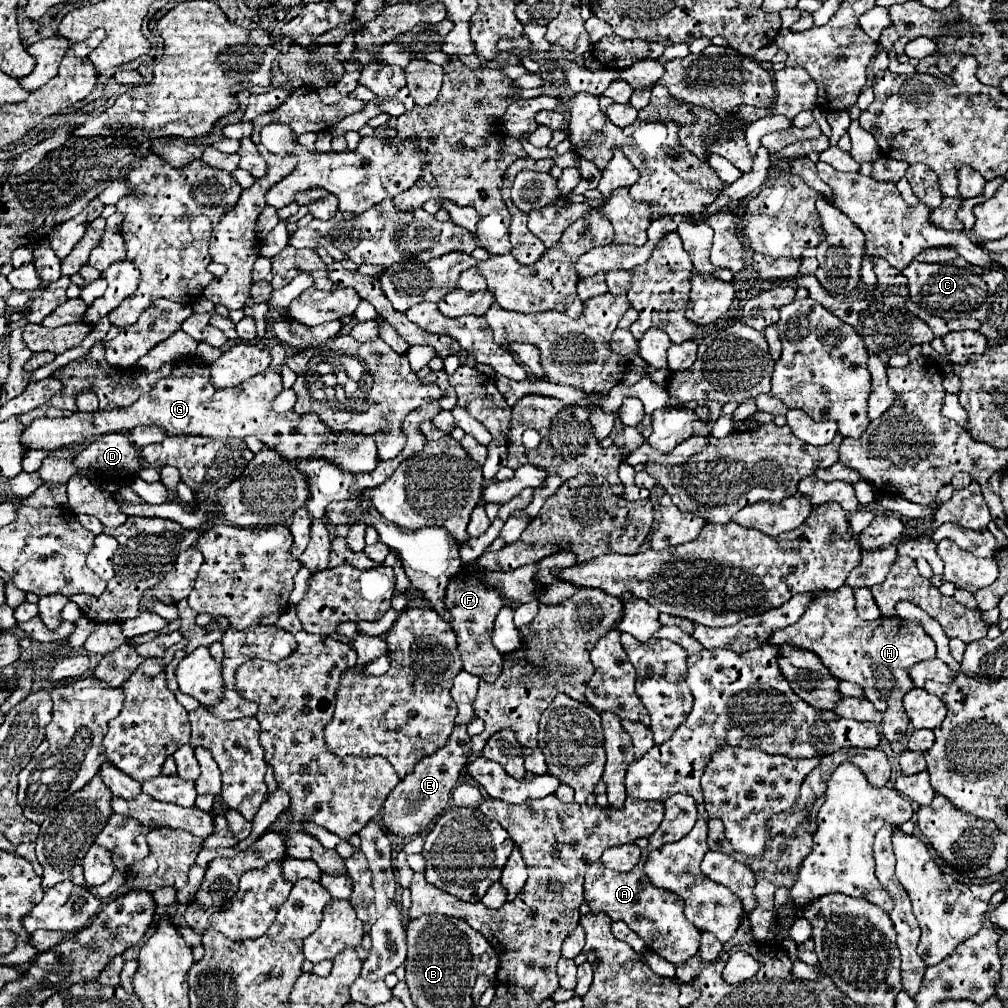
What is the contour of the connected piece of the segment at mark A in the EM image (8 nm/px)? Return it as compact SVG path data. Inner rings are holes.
M648 850L642 852L640 864L636 864L630 872L616 872L606 868L602 862L594 862L586 872L584 898L592 912L606 912L614 922L626 922L646 942L648 950L666 958L674 966L680 966L698 952L700 930L684 916L684 902L676 894L660 890L648 882L644 874L646 856Z

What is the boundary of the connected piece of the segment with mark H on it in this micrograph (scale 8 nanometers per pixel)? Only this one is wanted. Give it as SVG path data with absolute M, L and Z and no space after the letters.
M848 586L818 592L814 596L814 602L806 606L802 618L796 624L790 624L790 628L774 632L768 644L790 644L794 648L810 650L822 660L832 676L862 684L864 696L884 714L884 722L880 724L880 728L890 742L902 740L910 722L902 706L904 694L914 688L908 674L910 666L922 660L936 658L936 644L918 622L908 622L898 616L882 616L872 622L862 620L856 614L854 594Z

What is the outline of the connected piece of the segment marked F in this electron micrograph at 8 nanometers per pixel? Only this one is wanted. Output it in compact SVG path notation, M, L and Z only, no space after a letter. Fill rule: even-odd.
M462 566L458 576L454 576L454 580L450 580L450 584L448 584L446 610L452 614L450 624L458 638L458 650L460 650L460 656L464 662L464 670L486 682L496 680L500 676L502 664L504 664L502 654L494 648L494 644L490 640L494 618L502 606L504 606L504 600L502 600L500 592L496 588L484 584L482 576L478 574L478 566Z

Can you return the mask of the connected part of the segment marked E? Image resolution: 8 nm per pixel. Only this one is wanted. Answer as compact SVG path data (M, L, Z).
M458 724L454 726L446 746L438 748L430 756L424 756L414 766L414 770L406 778L402 778L396 784L396 788L390 792L382 810L382 828L386 828L386 832L396 836L414 836L426 832L432 826L432 820L436 820L448 806L452 790L458 784L462 768L470 762L470 756L472 756L472 746L470 746L470 736L466 732L466 724Z

